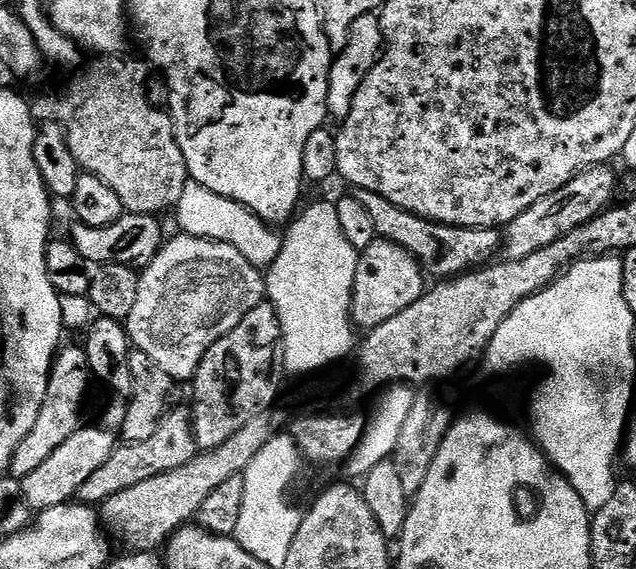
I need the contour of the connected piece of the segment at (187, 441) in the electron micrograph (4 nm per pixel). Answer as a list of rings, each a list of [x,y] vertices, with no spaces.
[[[169,410],[160,423],[158,433],[150,437],[150,441],[137,443],[121,442],[112,451],[111,457],[82,485],[78,499],[79,502],[89,505],[102,505],[116,493],[130,489],[130,485],[138,485],[149,477],[158,477],[158,473],[170,473],[170,469],[178,469],[178,465],[186,465],[198,453],[196,446],[196,429],[191,414],[187,410]]]

